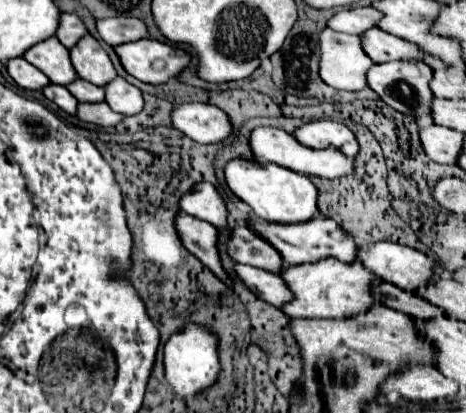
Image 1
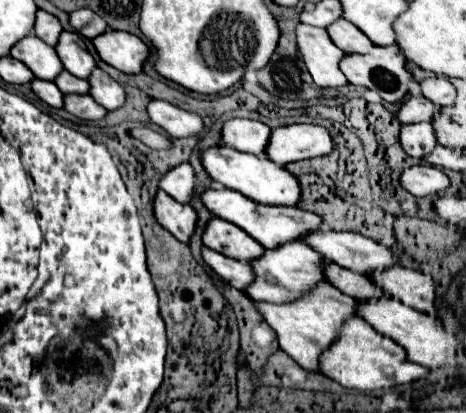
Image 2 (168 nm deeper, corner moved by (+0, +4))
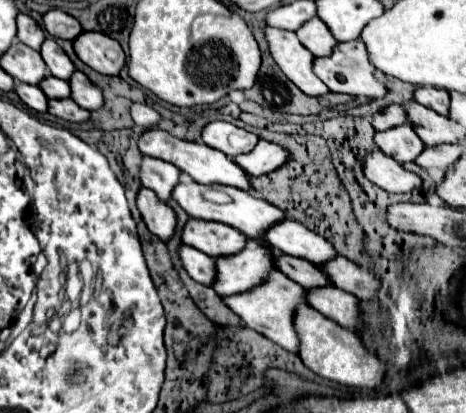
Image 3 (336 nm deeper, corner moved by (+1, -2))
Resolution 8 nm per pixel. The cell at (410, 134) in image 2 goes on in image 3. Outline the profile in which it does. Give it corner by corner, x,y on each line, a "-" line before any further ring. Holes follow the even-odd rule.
408,124
396,126
384,132
376,132
376,146
396,162
414,162
418,158
418,152
422,152
426,146
420,140
420,136
410,128

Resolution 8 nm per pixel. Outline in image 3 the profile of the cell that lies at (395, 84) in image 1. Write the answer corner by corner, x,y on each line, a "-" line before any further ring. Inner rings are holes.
362,40
338,44
336,56
332,58
316,58
314,72
330,88
330,92
344,92
344,94
366,96
366,98
384,98
388,94
386,74
382,74
382,70
372,66
370,54
366,54
366,44

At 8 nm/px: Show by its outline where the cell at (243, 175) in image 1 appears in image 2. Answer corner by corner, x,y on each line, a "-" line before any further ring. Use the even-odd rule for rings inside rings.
223,144
203,150
199,154
199,158
201,158
205,172
211,176
211,180
215,180
227,188
235,188
235,190
243,192
243,196
247,196
259,204
297,206
297,202
299,202
301,188
299,188
299,182
295,180
295,176
287,174
287,170
279,164
271,164
271,160
267,160
267,158
257,158
257,156
251,156
245,152
235,152
233,148
227,148

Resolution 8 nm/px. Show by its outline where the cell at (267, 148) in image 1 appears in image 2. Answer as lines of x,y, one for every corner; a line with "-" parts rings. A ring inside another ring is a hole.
243,118
227,120
221,130
225,146
231,146
239,152
249,152
255,156
263,156
263,146
267,146
269,134
271,130
263,122
243,120

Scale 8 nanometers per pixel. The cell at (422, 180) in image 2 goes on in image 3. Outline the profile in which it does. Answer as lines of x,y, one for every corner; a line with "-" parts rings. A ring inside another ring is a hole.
378,152
364,160
364,174
370,182
392,194
408,194
422,186
422,178
418,174
404,170
402,164

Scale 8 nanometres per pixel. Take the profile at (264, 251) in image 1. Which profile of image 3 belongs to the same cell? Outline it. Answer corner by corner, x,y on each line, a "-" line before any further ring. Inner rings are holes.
196,218
186,222
182,242
212,258
218,258
218,254
236,254
238,250
246,248
246,236
242,236
238,230
220,222

